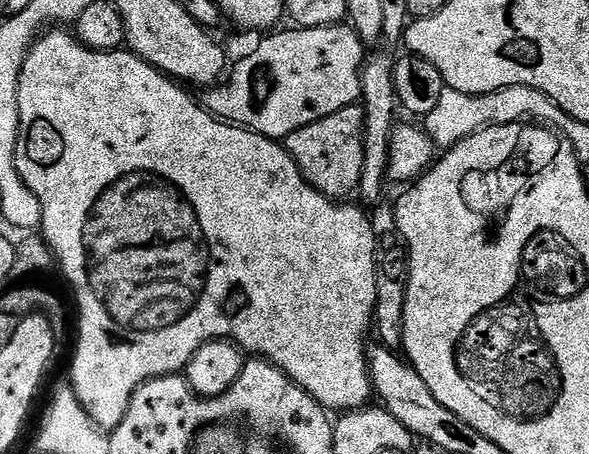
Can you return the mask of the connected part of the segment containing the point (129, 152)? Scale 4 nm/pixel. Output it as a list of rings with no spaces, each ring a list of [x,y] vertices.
[[[48,30],[37,39],[36,43],[28,52],[26,62],[22,66],[20,75],[20,85],[18,86],[18,114],[20,115],[20,133],[18,134],[18,146],[16,147],[16,169],[22,178],[22,182],[38,198],[42,206],[42,236],[47,240],[49,248],[52,249],[55,259],[58,261],[58,268],[64,271],[66,279],[72,283],[72,288],[76,291],[76,304],[80,307],[80,341],[76,344],[76,357],[72,360],[72,377],[70,383],[76,390],[76,398],[81,406],[86,410],[86,414],[92,419],[92,423],[101,430],[111,430],[122,422],[122,418],[127,414],[130,406],[130,398],[148,380],[153,380],[159,376],[171,376],[185,371],[192,355],[200,349],[202,345],[211,340],[231,340],[233,344],[239,346],[245,353],[256,358],[269,360],[271,364],[276,364],[285,372],[292,381],[302,390],[306,390],[314,399],[325,408],[340,408],[339,410],[360,410],[369,403],[368,399],[373,399],[374,389],[372,386],[372,376],[368,373],[368,348],[364,344],[364,335],[371,333],[374,328],[374,317],[376,315],[376,299],[378,298],[378,282],[376,281],[376,231],[372,229],[372,217],[363,207],[355,208],[352,202],[337,202],[319,192],[313,184],[305,180],[294,158],[286,149],[283,143],[271,140],[265,136],[260,136],[257,132],[249,132],[246,128],[238,128],[235,124],[225,124],[222,120],[217,120],[198,103],[188,92],[183,92],[181,85],[173,77],[166,76],[156,69],[153,64],[148,64],[141,56],[137,56],[131,50],[117,50],[114,52],[96,52],[93,48],[87,48],[76,39],[75,35],[68,30]]]

